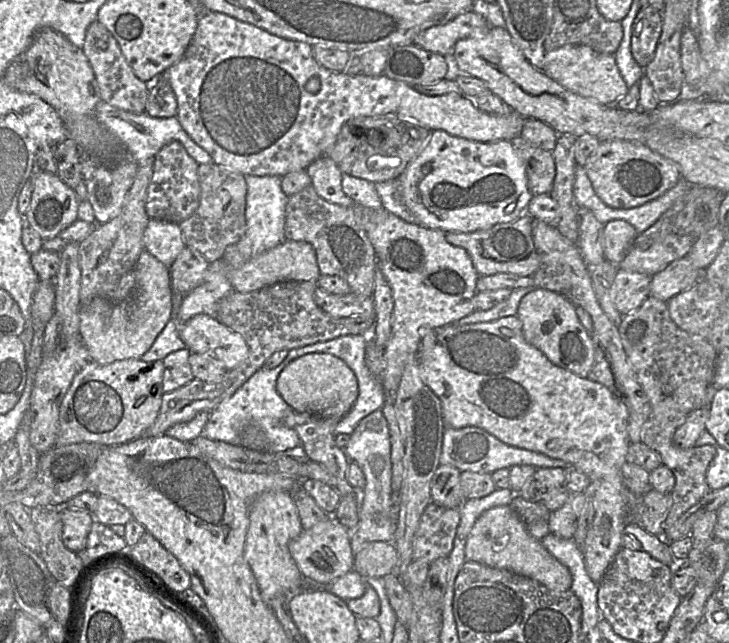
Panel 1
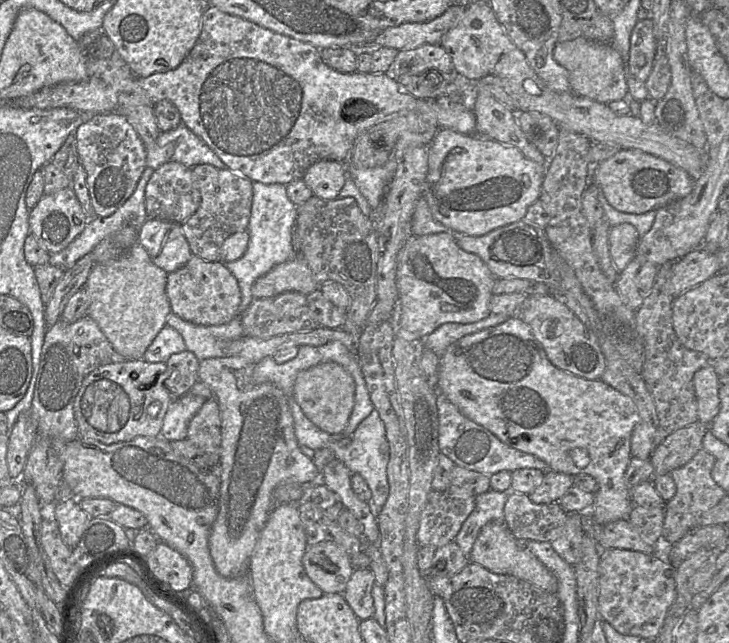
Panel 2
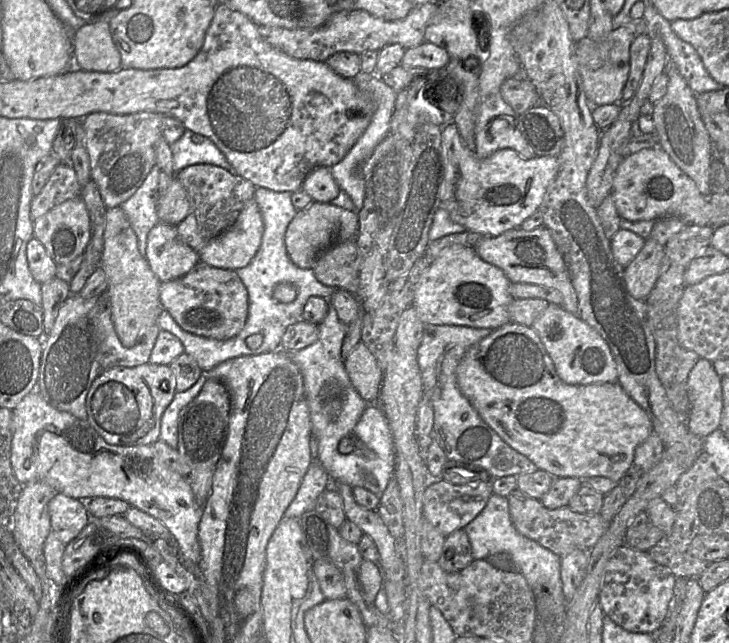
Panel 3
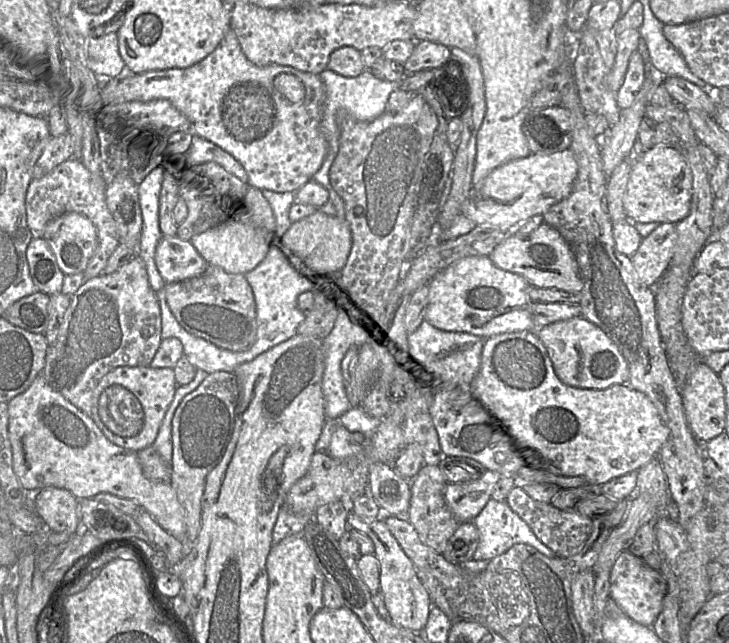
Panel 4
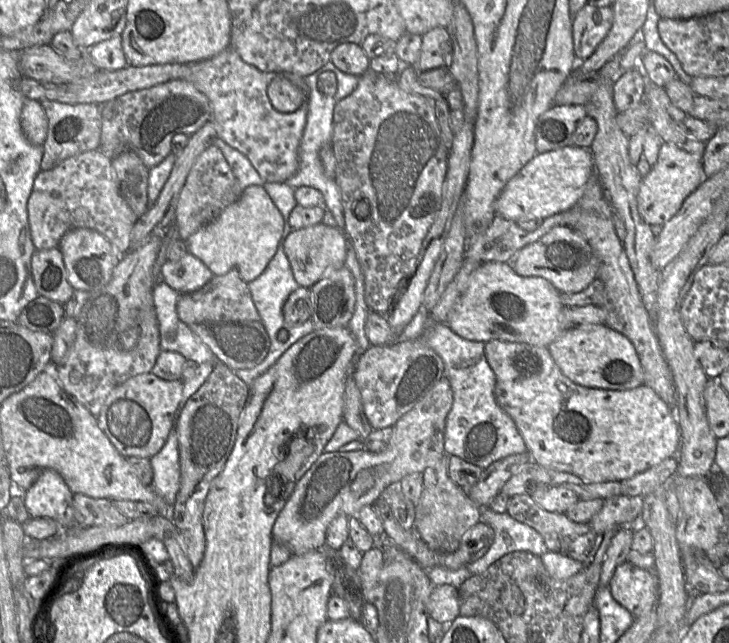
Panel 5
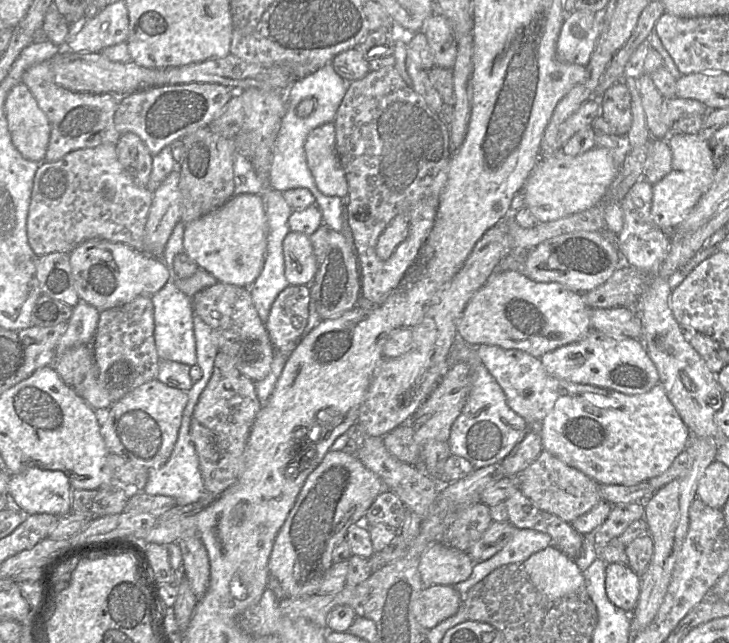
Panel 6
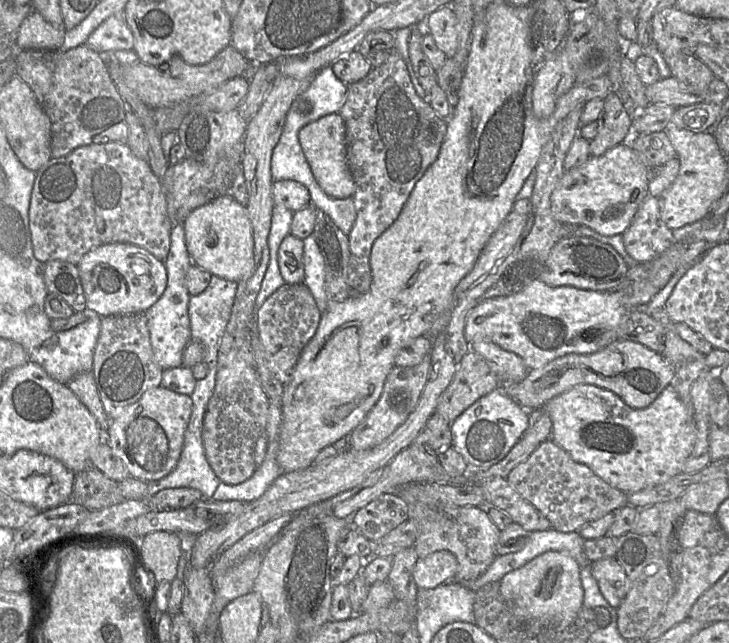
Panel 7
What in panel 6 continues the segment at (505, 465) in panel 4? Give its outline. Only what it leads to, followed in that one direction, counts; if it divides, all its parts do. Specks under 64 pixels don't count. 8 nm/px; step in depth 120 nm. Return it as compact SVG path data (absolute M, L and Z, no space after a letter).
M457 337L450 351L450 365L465 362L472 372L468 399L450 431L448 444L452 454L468 460L475 469L500 463L526 435L526 421L507 404L502 388L487 370L474 346Z

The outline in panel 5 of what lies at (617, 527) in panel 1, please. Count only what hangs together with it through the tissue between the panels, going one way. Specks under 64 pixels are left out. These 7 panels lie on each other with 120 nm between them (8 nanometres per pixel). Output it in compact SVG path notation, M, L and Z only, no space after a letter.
M490 340L484 353L496 377L496 401L514 421L533 462L575 474L586 482L621 482L677 454L681 434L675 411L649 386L642 384L629 390L581 386L561 372L547 347Z

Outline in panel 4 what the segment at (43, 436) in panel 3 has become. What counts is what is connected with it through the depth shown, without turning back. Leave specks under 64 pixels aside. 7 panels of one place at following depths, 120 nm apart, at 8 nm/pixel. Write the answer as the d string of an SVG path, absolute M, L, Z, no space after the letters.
M42 374L7 406L13 471L24 490L56 487L68 490L79 500L91 499L100 493L130 499L187 546L184 510L171 484L147 479L138 461L138 452L112 443L89 415L52 389Z

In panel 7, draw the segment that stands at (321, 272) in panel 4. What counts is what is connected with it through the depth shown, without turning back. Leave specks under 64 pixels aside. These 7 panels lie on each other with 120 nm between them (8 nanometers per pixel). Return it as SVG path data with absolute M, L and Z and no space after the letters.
M288 234L283 239L278 251L279 269L286 283L298 284L304 281L305 268L303 254L303 240L292 234Z

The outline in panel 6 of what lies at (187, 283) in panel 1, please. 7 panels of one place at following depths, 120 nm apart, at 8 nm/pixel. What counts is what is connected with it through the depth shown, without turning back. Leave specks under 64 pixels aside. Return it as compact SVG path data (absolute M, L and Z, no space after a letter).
M217 282L195 294L191 301L194 314L211 328L218 349L234 360L243 375L253 381L264 379L271 369L274 347L254 306L249 288Z

